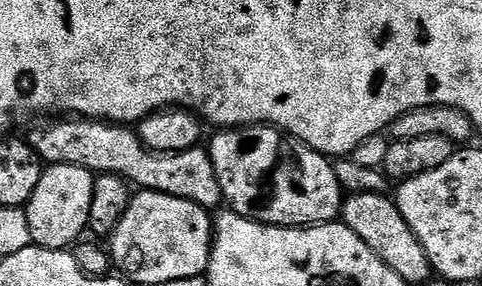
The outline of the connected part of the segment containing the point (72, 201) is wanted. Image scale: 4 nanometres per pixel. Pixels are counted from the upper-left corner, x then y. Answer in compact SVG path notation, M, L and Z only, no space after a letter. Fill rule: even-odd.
M47 165L43 169L40 184L36 184L32 200L24 207L33 245L45 250L69 251L87 233L95 177L93 172L79 166Z

